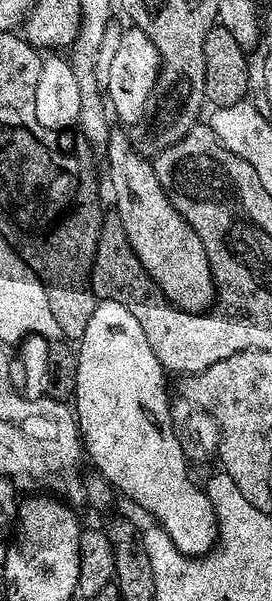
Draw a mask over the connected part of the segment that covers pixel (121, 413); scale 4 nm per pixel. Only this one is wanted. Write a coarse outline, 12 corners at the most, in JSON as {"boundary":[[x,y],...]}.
{"boundary":[[99,299],[76,351],[85,455],[186,556],[215,547],[168,376]]}

